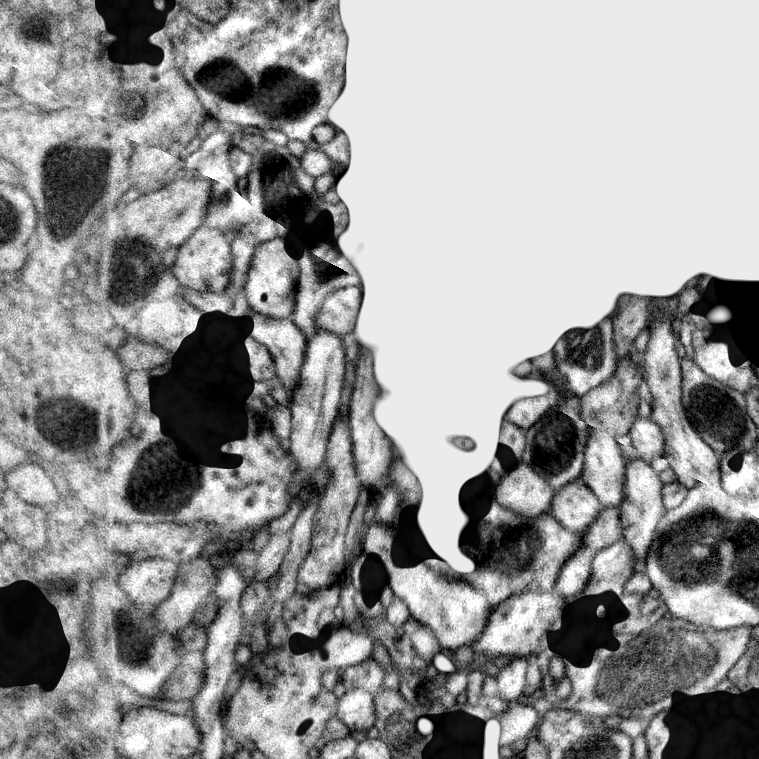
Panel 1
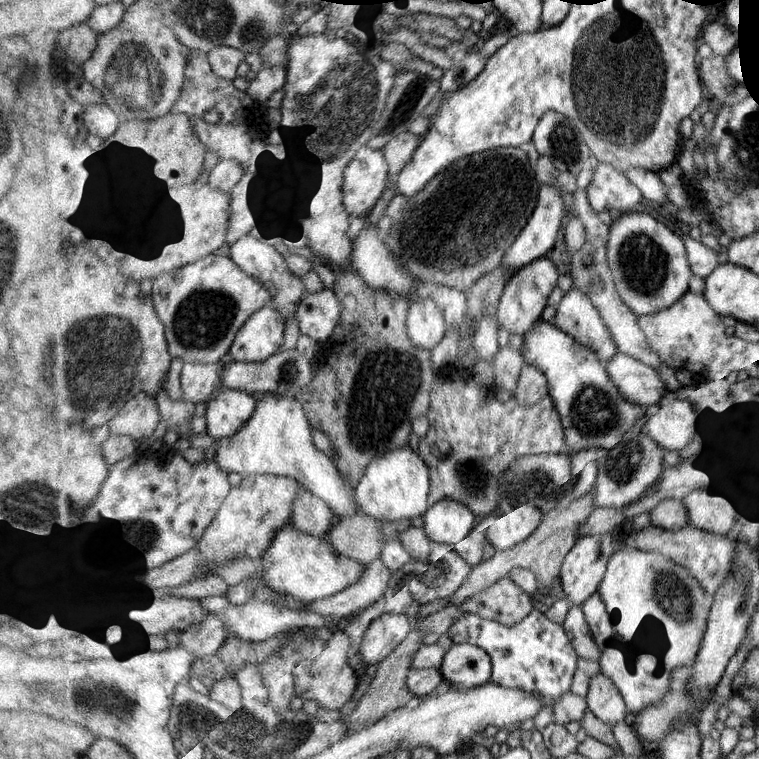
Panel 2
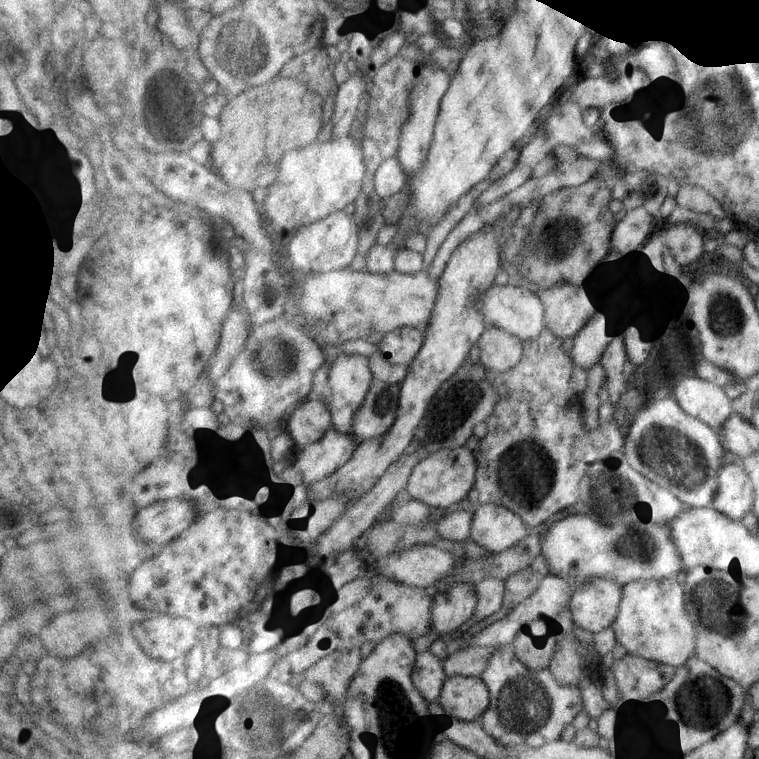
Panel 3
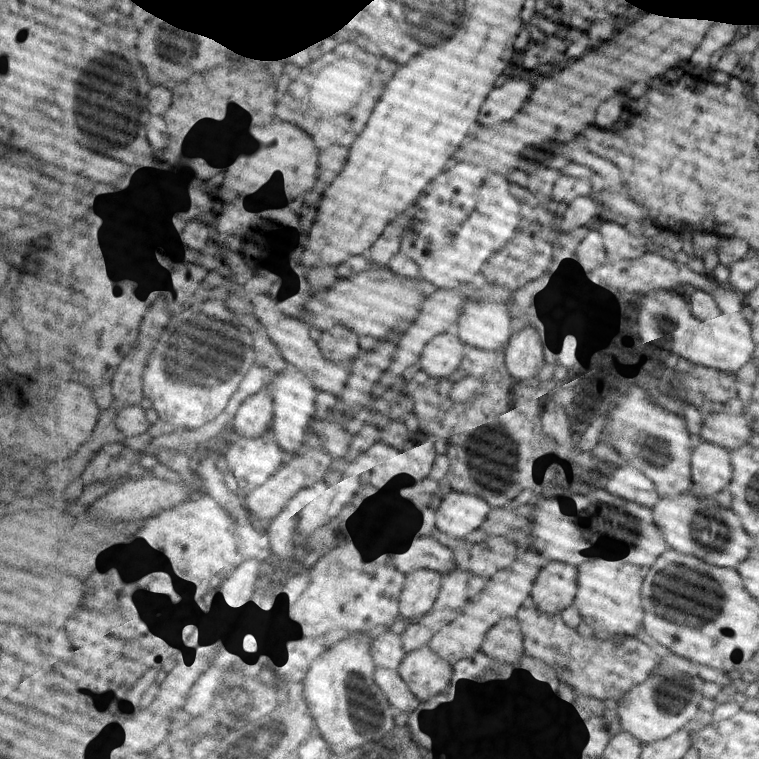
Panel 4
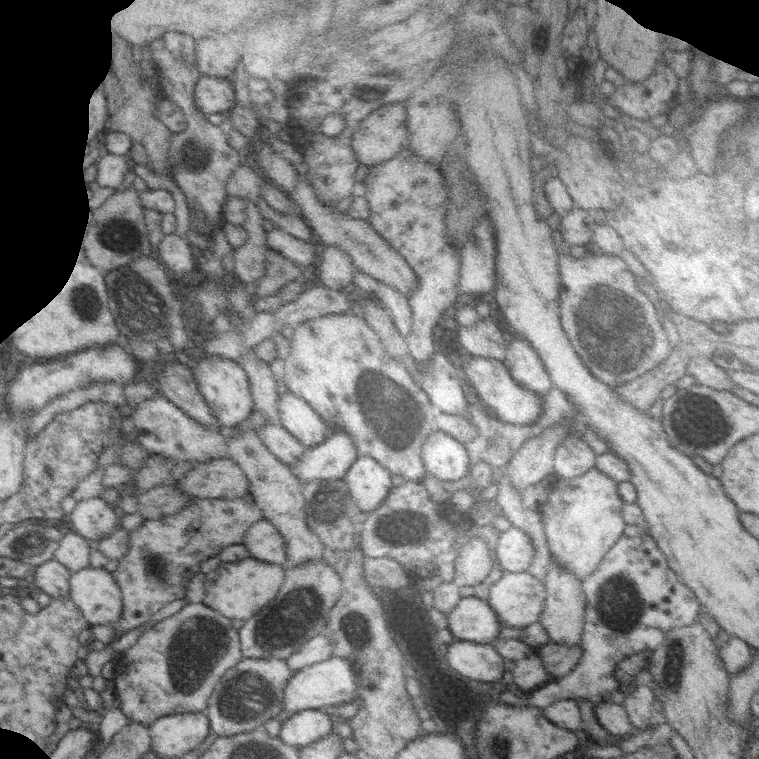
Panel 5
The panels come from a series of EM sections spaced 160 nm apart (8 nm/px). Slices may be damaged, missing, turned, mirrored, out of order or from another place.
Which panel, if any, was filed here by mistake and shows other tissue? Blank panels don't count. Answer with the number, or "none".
none

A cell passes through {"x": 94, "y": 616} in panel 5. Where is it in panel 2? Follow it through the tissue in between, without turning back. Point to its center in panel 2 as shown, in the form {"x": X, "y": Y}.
{"x": 640, "y": 682}

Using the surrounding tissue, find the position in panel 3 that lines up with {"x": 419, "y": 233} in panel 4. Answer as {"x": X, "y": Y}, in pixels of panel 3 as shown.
{"x": 488, "y": 236}

